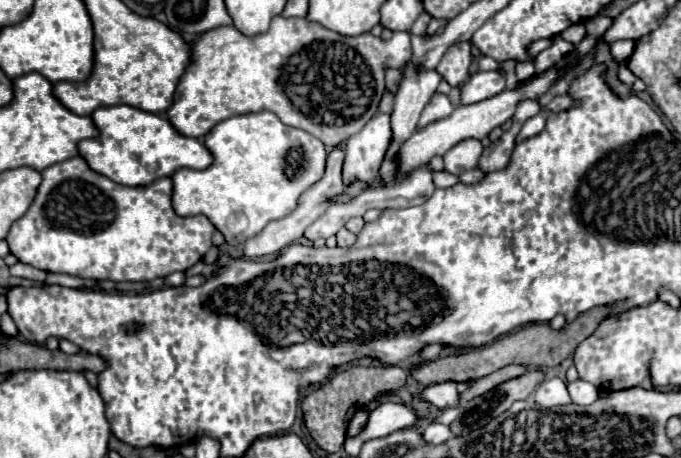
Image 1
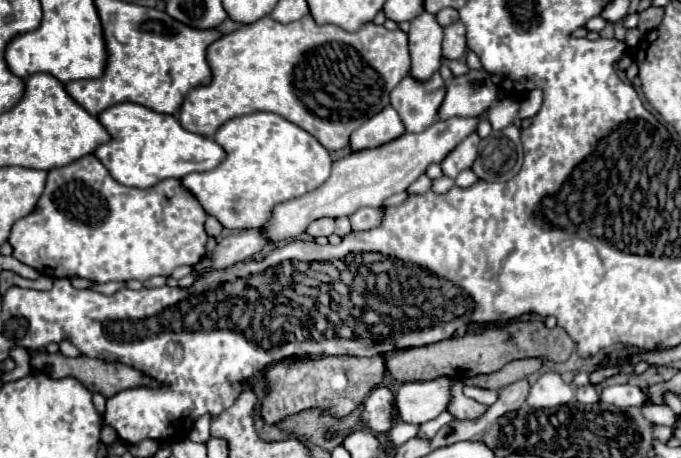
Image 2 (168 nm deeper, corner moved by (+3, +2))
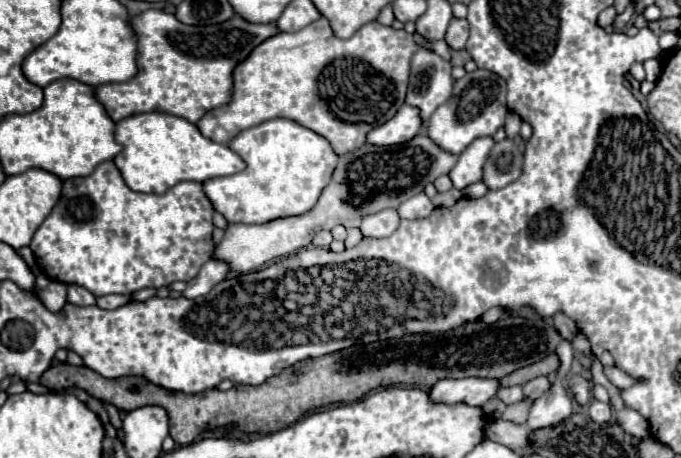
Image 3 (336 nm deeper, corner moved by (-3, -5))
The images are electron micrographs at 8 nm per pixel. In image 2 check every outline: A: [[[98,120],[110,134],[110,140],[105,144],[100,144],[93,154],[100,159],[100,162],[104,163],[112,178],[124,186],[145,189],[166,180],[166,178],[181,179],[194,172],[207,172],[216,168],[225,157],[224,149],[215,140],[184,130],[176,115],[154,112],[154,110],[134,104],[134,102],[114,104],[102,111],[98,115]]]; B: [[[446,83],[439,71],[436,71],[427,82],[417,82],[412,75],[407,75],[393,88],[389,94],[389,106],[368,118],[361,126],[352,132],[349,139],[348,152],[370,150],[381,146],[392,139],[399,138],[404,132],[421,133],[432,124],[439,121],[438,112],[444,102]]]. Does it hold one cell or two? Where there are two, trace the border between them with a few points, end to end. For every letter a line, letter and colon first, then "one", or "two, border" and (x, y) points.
A: one
B: two, border (389, 106), (397, 113), (407, 130)

